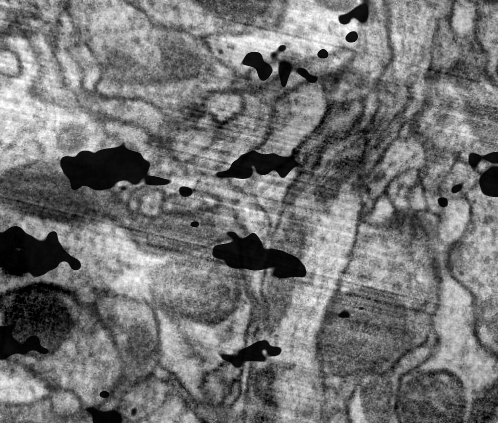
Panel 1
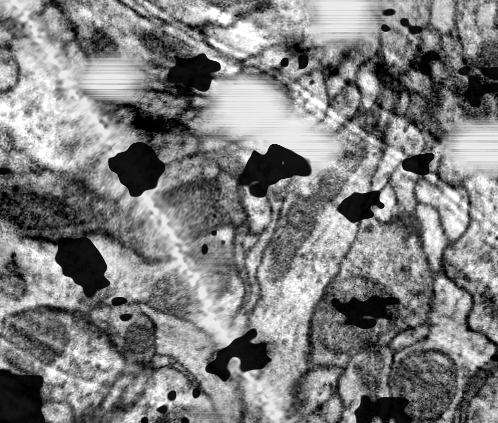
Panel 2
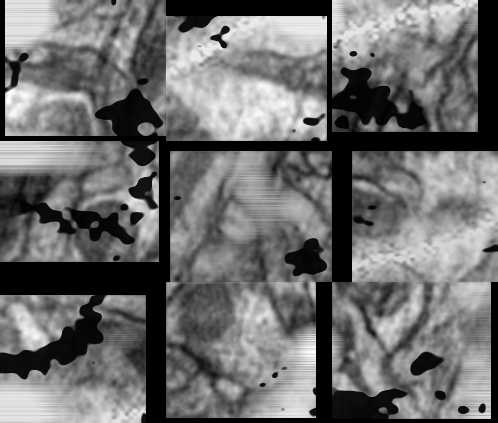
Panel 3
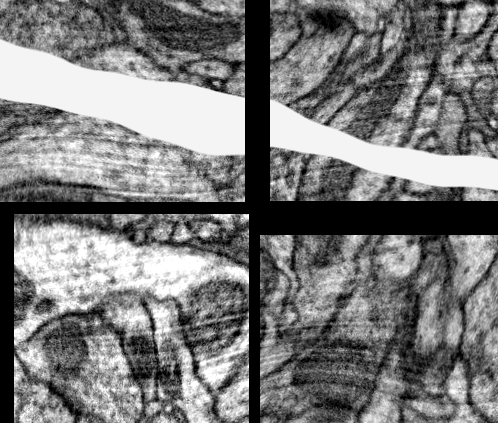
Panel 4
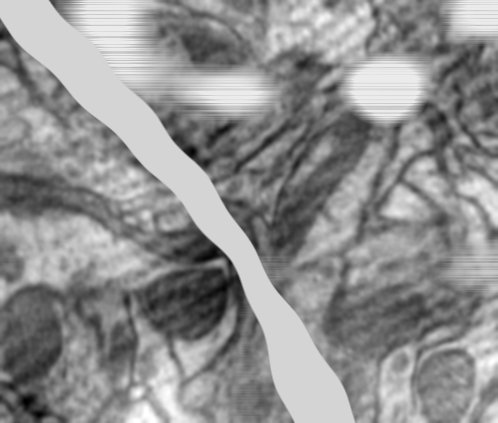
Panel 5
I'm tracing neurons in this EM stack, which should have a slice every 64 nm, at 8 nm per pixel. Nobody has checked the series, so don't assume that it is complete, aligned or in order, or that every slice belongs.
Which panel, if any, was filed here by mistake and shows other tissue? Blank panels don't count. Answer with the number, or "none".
none

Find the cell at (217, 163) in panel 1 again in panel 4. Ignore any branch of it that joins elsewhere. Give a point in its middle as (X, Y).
(311, 65)

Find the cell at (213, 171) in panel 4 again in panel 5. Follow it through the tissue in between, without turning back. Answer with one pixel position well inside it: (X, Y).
(197, 130)

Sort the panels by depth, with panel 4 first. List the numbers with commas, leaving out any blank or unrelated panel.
4, 3, 5, 2, 1

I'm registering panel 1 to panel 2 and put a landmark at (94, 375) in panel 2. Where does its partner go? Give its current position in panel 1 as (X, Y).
(99, 371)

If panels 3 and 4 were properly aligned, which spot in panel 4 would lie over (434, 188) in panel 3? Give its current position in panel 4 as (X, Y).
(302, 1)

